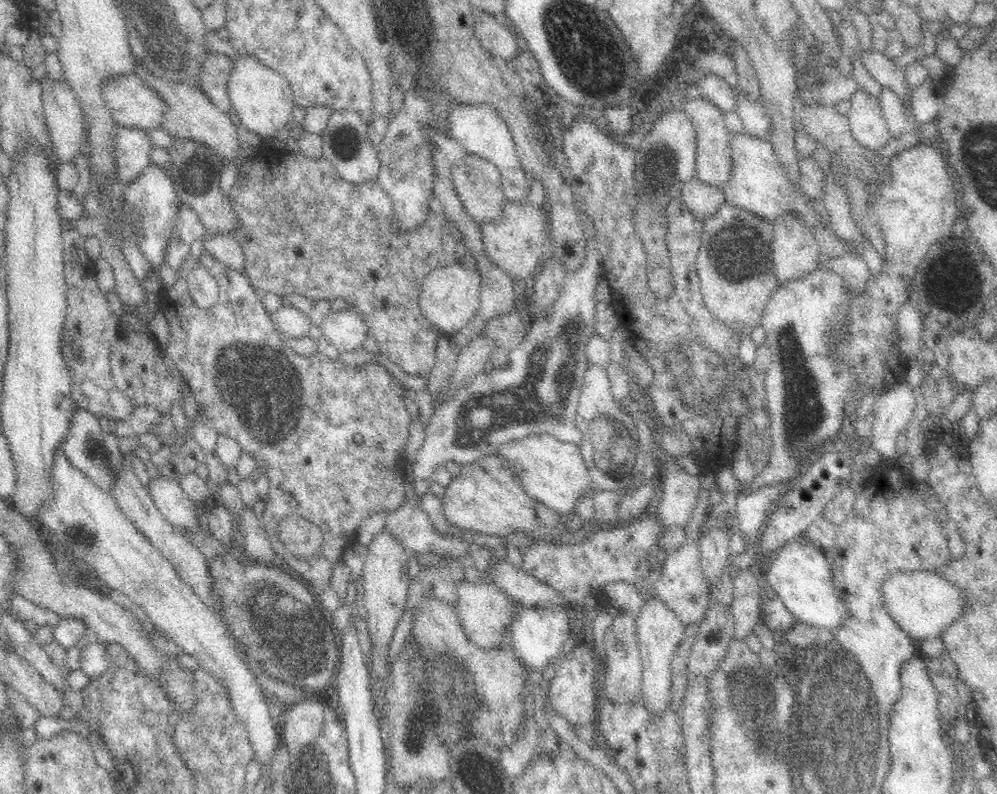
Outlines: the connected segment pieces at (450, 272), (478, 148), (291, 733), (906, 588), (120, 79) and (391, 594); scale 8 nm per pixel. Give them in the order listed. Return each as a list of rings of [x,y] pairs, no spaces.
[[[460,264],[431,270],[425,277],[418,295],[420,314],[440,333],[452,336],[476,316],[481,295],[481,277]]]
[[[452,103],[445,115],[444,135],[460,144],[468,156],[477,156],[496,167],[506,201],[526,201],[529,178],[516,154],[515,142],[508,123],[490,103]]]
[[[302,700],[283,711],[282,736],[291,758],[300,754],[319,736],[324,706],[319,701]]]
[[[892,571],[880,583],[881,604],[902,632],[914,642],[940,637],[941,632],[960,614],[961,594],[944,577],[932,571]]]
[[[112,74],[112,76],[108,76],[101,84],[101,97],[115,124],[136,129],[152,128],[152,126],[158,126],[158,122],[161,126],[164,105],[159,96],[156,96],[156,93],[136,76],[131,74],[126,76]]]
[[[382,528],[376,533],[367,546],[367,553],[363,553],[363,606],[367,613],[367,630],[373,644],[373,672],[379,676],[383,688],[387,681],[387,648],[392,640],[394,630],[398,626],[402,614],[404,614],[405,600],[409,589],[410,576],[408,575],[408,564],[410,554],[401,544],[400,539],[390,533],[388,529]]]

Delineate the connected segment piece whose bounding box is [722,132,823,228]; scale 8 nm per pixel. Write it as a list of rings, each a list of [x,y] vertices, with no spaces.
[[[730,132],[729,149],[730,176],[722,188],[727,204],[741,208],[771,223],[776,222],[780,214],[786,214],[786,211],[798,211],[810,228],[814,228],[823,219],[820,214],[810,209],[810,200],[806,195],[791,192],[784,171],[776,162],[771,144],[766,139]]]

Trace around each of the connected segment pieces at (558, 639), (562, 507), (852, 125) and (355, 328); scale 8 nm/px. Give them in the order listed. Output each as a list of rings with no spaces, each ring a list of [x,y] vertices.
[[[536,605],[524,607],[513,622],[513,654],[529,666],[542,670],[547,662],[563,650],[568,649],[571,630],[573,629],[572,613],[567,605]]]
[[[530,435],[502,444],[496,454],[528,498],[559,515],[572,513],[580,491],[586,491],[590,495],[596,490],[581,457],[581,450],[574,444],[556,441],[549,435]]]
[[[858,89],[851,96],[851,107],[846,115],[849,131],[858,146],[878,151],[888,144],[891,136],[877,97]]]
[[[330,310],[320,327],[323,331],[323,338],[333,346],[333,352],[336,355],[342,352],[352,352],[359,346],[363,346],[364,339],[369,334],[361,315],[352,310],[339,313]]]

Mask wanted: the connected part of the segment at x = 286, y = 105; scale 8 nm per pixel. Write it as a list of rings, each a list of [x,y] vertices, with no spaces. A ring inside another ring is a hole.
[[[250,54],[231,58],[232,72],[228,72],[227,93],[231,104],[231,114],[239,127],[260,136],[272,136],[278,128],[288,128],[293,124],[293,96],[287,80],[271,70],[262,60]]]

